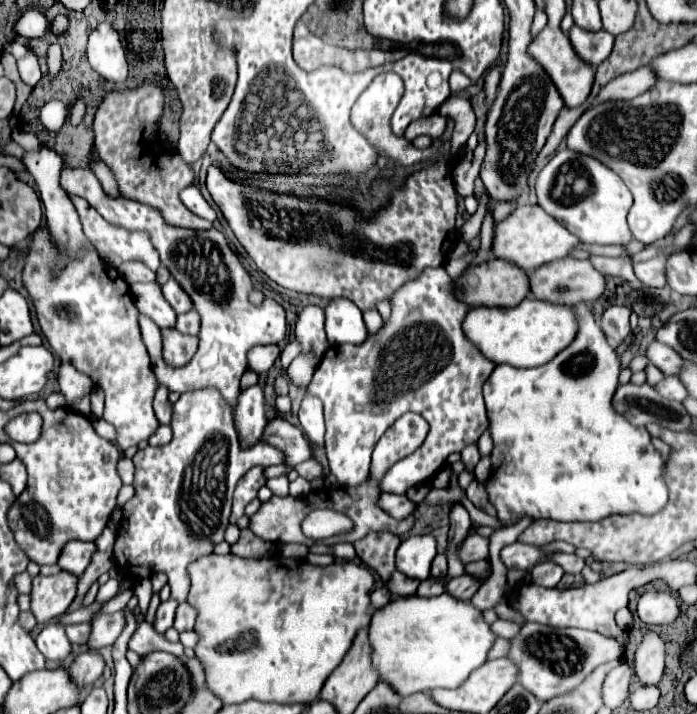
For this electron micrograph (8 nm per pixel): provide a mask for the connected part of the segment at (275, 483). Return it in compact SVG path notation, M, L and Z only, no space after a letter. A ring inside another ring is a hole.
M286 476L272 478L266 482L266 486L272 491L272 494L276 494L276 496L288 496L289 484L290 481Z

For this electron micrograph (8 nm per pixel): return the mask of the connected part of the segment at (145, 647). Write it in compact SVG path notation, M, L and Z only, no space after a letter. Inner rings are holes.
M148 622L138 624L134 636L132 636L130 642L128 642L128 648L134 650L138 656L146 656L148 652L154 652L154 650L164 650L164 652L170 652L170 654L182 658L182 644L180 644L180 642L178 642L178 644L168 642L168 640L166 640L164 636L160 636L160 634L152 628L152 624L148 624Z

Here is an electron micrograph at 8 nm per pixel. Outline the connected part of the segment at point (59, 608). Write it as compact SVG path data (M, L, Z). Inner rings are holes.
M70 572L54 576L36 576L32 580L30 610L38 622L48 622L68 610L76 598L78 578Z

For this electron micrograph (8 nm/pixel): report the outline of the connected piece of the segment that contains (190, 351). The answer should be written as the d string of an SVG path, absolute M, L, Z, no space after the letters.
M162 328L162 352L170 366L186 366L196 352L198 336L182 336L176 328Z

